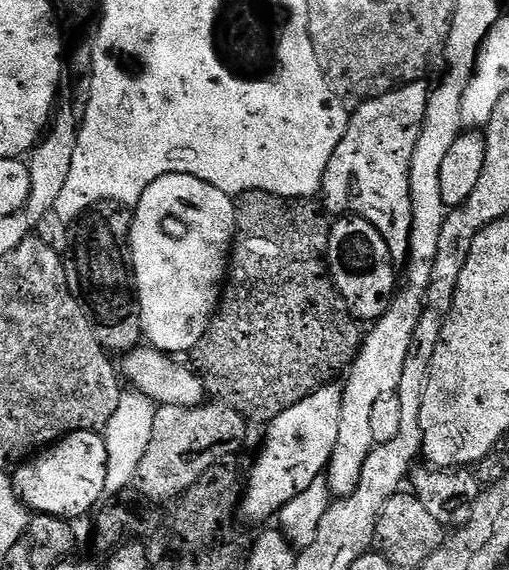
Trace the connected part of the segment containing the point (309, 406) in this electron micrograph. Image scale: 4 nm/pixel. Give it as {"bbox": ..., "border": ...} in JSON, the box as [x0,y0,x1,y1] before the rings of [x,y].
{"bbox":[238,384,341,520],"border":[[[326,384],[302,399],[302,403],[294,403],[294,407],[282,411],[282,415],[267,422],[264,450],[257,455],[252,465],[252,474],[248,477],[248,494],[245,497],[243,494],[238,505],[239,512],[240,509],[244,512],[246,520],[275,518],[280,509],[290,503],[290,499],[302,495],[306,487],[321,480],[336,442],[341,392],[339,384]]]}

